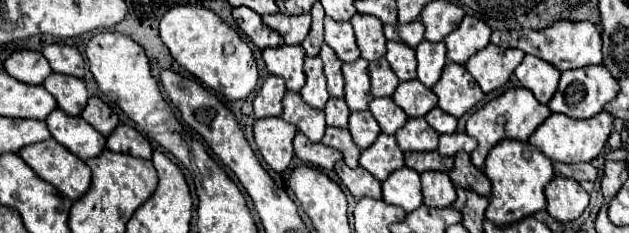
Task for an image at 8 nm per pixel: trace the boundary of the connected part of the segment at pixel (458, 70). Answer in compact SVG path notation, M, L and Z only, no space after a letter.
M453 62L445 64L439 82L431 90L439 98L439 108L455 118L461 118L485 96L475 78L467 72L467 68Z

